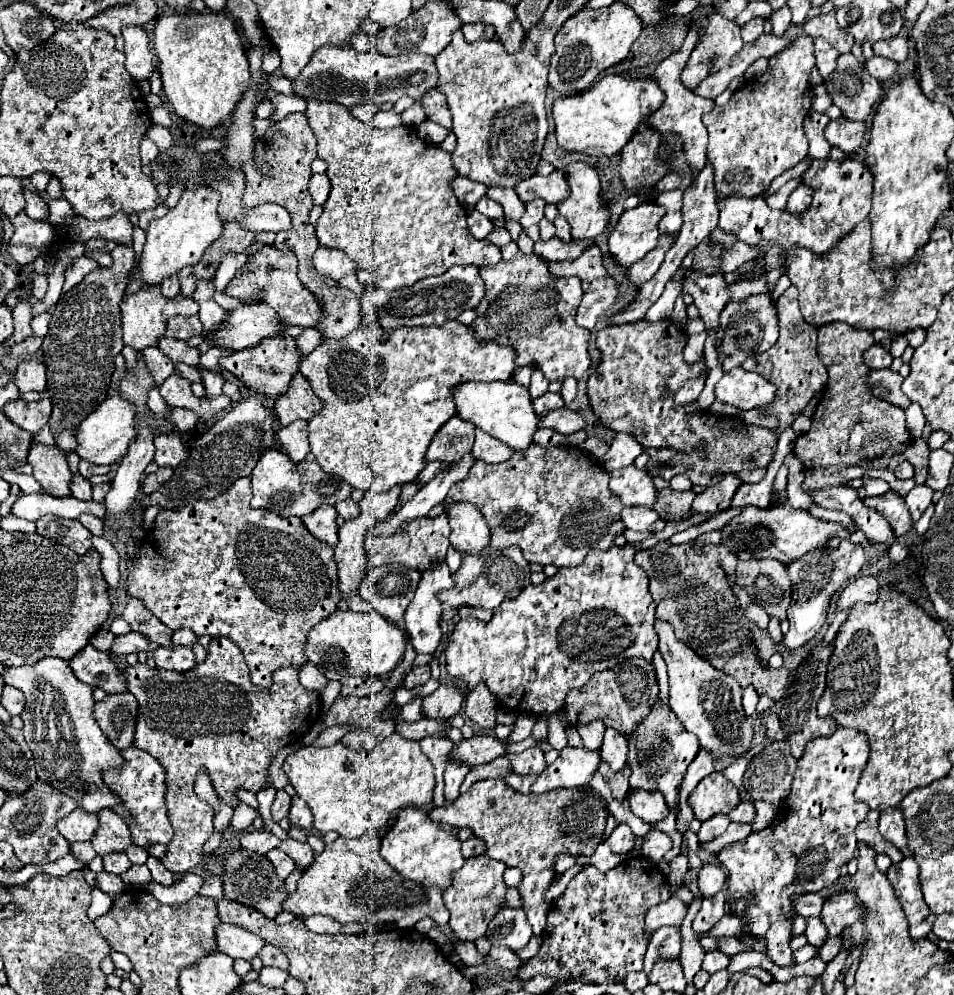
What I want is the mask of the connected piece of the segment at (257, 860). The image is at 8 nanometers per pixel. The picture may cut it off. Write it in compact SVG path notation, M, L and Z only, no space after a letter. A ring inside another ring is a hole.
M246 850L232 852L222 868L224 874L224 896L236 902L244 902L248 906L256 906L256 910L264 912L268 918L276 918L276 914L282 910L282 902L286 900L284 884L274 876L272 866L268 866L268 860L258 854L248 854Z

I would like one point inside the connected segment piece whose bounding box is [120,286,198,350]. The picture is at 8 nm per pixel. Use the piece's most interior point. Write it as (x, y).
(144, 315)

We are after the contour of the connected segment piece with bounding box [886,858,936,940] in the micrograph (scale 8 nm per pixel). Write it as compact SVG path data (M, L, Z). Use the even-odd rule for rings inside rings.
M904 858L898 864L892 864L886 872L896 898L900 900L906 920L908 920L908 934L912 940L922 940L932 932L932 924L936 916L928 910L928 904L924 902L920 894L918 884L918 870L916 862L912 858Z

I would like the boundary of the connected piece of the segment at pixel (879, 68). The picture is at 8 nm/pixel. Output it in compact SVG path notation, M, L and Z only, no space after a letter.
M880 56L866 58L866 70L868 70L874 78L878 78L880 82L896 80L896 76L898 76L898 64L892 62L892 60L880 58Z

